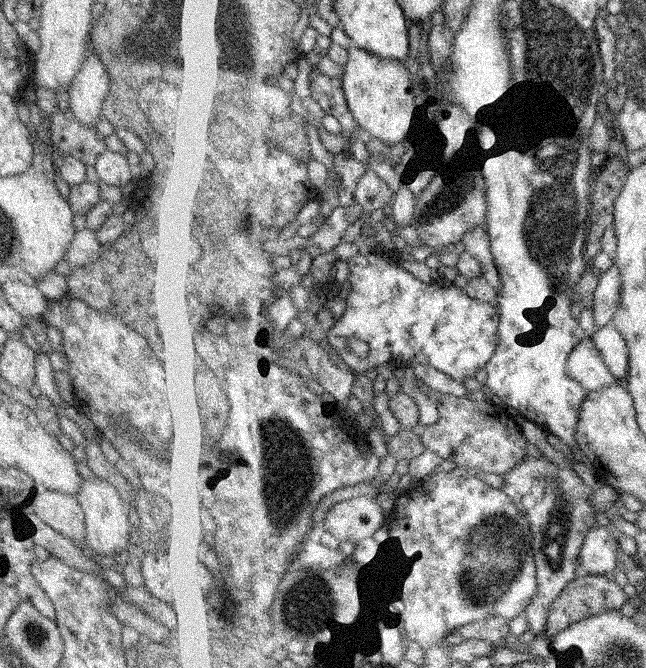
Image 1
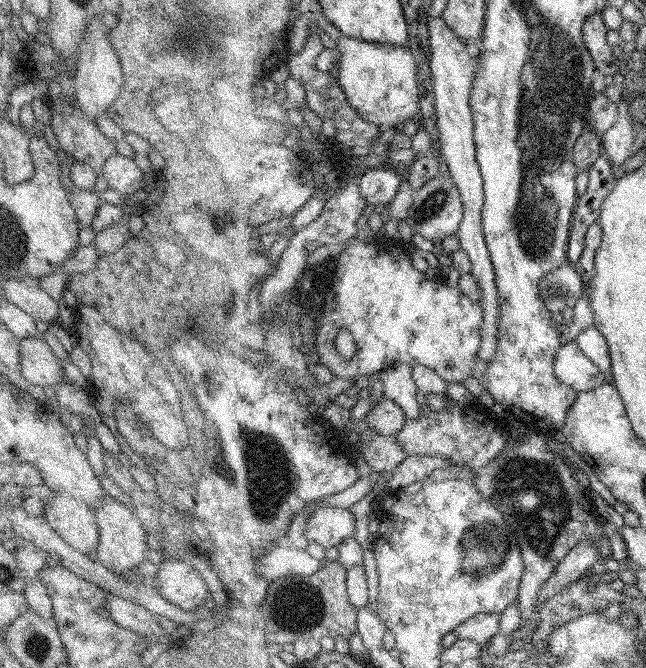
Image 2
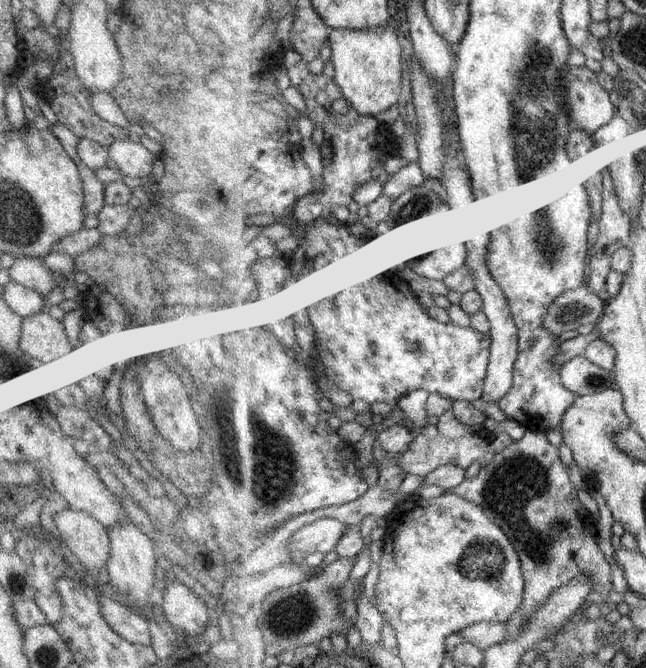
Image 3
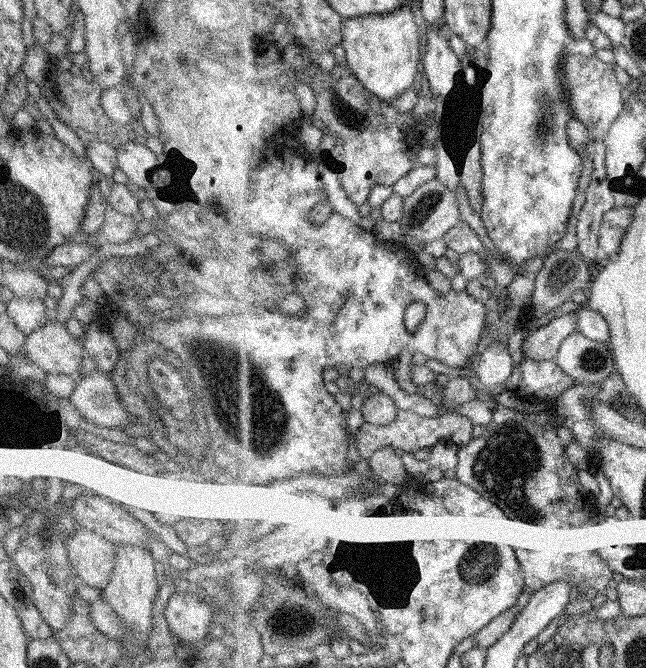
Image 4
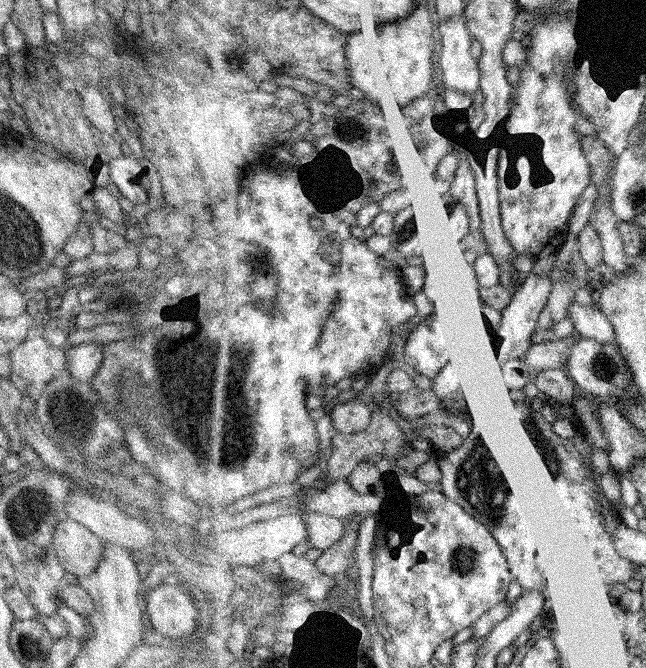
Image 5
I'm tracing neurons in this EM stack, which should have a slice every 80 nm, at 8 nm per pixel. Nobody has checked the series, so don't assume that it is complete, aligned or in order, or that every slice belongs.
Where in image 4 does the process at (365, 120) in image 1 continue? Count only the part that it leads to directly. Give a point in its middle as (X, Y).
(384, 53)

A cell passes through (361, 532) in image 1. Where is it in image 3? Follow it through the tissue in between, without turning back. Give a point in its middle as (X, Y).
(323, 536)

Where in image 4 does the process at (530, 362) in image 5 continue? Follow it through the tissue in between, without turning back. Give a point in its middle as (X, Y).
(544, 344)

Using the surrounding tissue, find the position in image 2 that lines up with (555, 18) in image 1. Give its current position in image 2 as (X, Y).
(548, 22)

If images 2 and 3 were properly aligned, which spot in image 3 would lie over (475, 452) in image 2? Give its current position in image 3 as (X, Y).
(481, 464)

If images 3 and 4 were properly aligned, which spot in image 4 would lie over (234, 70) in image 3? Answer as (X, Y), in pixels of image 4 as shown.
(233, 53)

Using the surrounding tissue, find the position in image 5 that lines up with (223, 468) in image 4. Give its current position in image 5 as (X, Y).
(194, 491)

